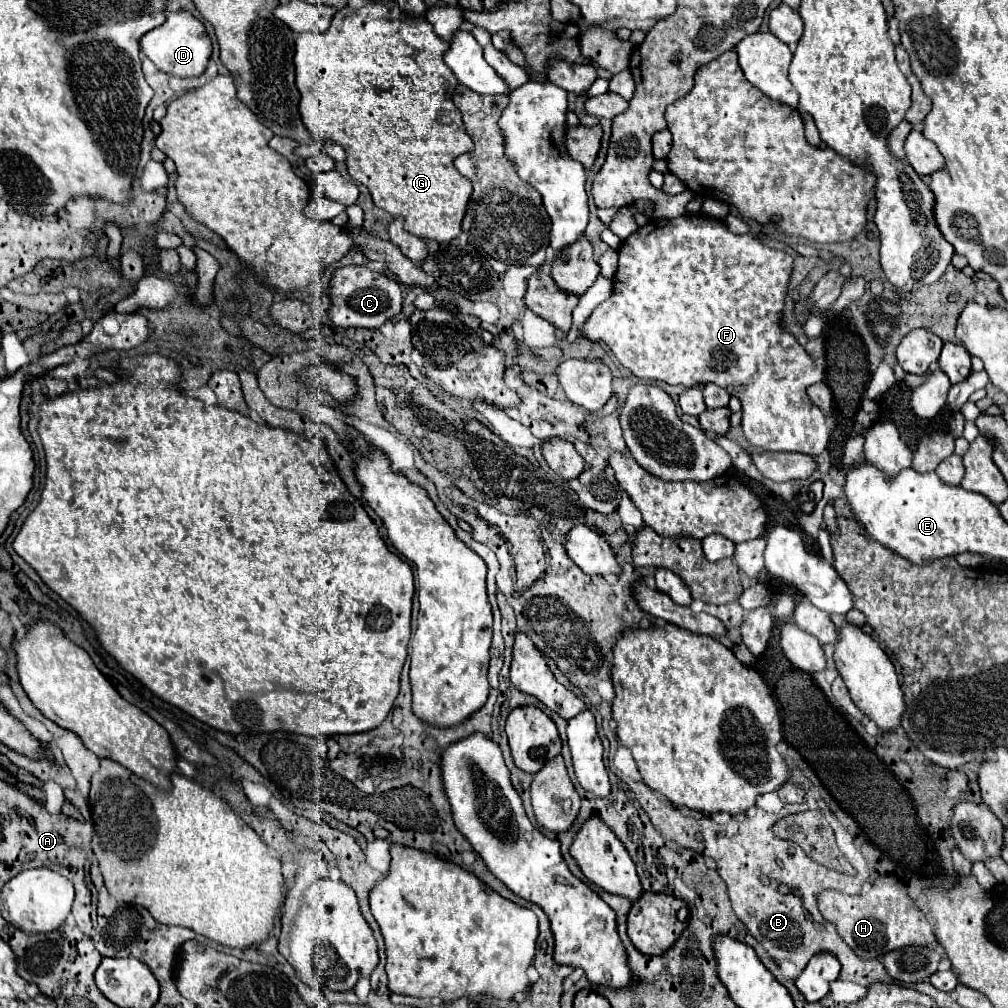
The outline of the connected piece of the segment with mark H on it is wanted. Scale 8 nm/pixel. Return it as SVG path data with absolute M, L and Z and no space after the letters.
M891 876L877 878L871 890L865 894L847 896L835 890L823 890L817 896L817 900L823 918L837 928L839 936L847 942L847 946L851 946L851 950L863 960L875 960L895 948L903 948L911 944L931 946L931 948L937 946L929 918L913 904L905 884L899 880L895 882L895 878Z

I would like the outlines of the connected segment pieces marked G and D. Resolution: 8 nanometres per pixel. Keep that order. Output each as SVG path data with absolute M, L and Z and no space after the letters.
M369 2L367 6L357 8L357 10L343 8L343 10L339 10L335 14L335 18L333 18L333 22L331 22L327 32L323 32L323 34L301 32L297 36L297 40L295 40L295 82L297 82L297 90L301 94L301 98L299 98L299 114L301 114L303 124L309 128L309 132L315 138L327 138L327 140L333 140L333 142L337 142L337 144L341 144L345 148L349 176L355 182L365 184L369 188L375 206L383 208L385 212L389 212L395 218L403 218L405 220L405 230L411 232L413 236L433 238L437 242L453 240L461 232L459 222L463 220L463 210L465 210L467 200L471 196L471 182L467 182L467 178L463 178L455 170L453 160L459 154L465 154L465 152L473 150L473 140L465 132L461 112L453 104L453 92L455 92L453 88L459 82L457 82L455 74L451 72L451 68L443 62L443 52L445 50L447 50L447 42L435 34L431 24L427 26L423 18L411 18L411 16L403 14L395 2L387 2L387 4Z
M165 10L165 22L141 38L143 54L165 74L179 78L197 78L205 72L207 62L211 58L211 38L205 32L205 26L187 10L171 12Z

